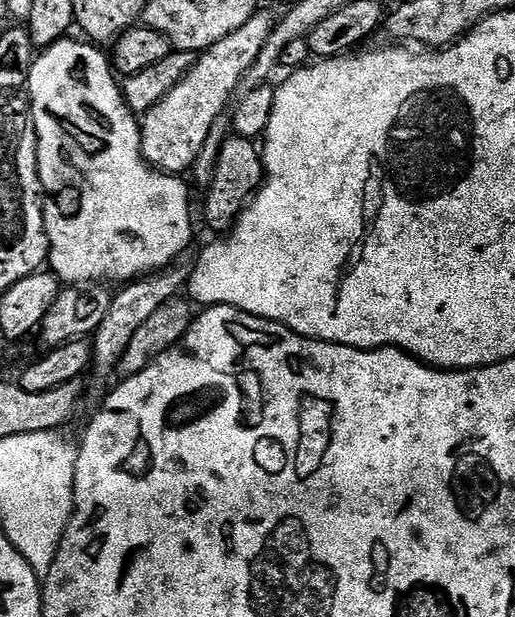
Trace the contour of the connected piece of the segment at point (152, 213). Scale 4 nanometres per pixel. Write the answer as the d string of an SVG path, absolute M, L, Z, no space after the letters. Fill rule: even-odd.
M64 37L36 54L25 88L35 135L39 139L43 220L47 226L47 240L51 242L49 267L67 285L104 281L123 285L162 271L188 254L191 195L180 176L157 171L143 158L140 120L123 102L123 92L108 56L106 59L99 52L102 50L90 42L78 43L71 38Z

